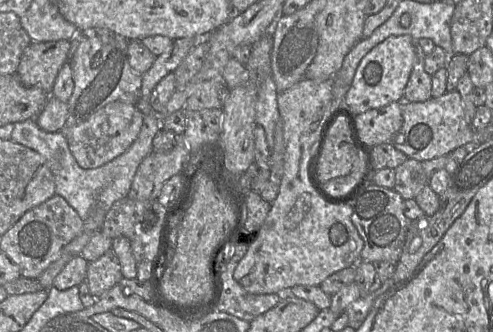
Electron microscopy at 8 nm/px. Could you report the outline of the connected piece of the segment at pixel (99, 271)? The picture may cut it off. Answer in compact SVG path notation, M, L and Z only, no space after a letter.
M111 249L95 261L88 262L86 281L90 293L100 298L122 279L121 265Z

